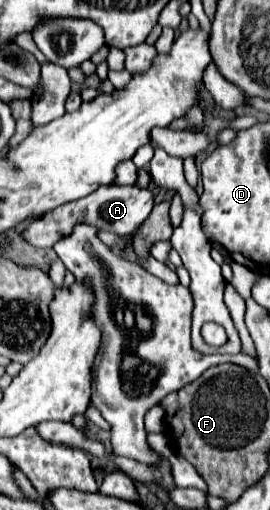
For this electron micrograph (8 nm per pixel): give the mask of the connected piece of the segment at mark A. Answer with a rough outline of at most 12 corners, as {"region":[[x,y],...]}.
{"region":[[137,185],[99,187],[21,231],[37,249],[87,223],[115,235],[135,231],[153,209]]}

